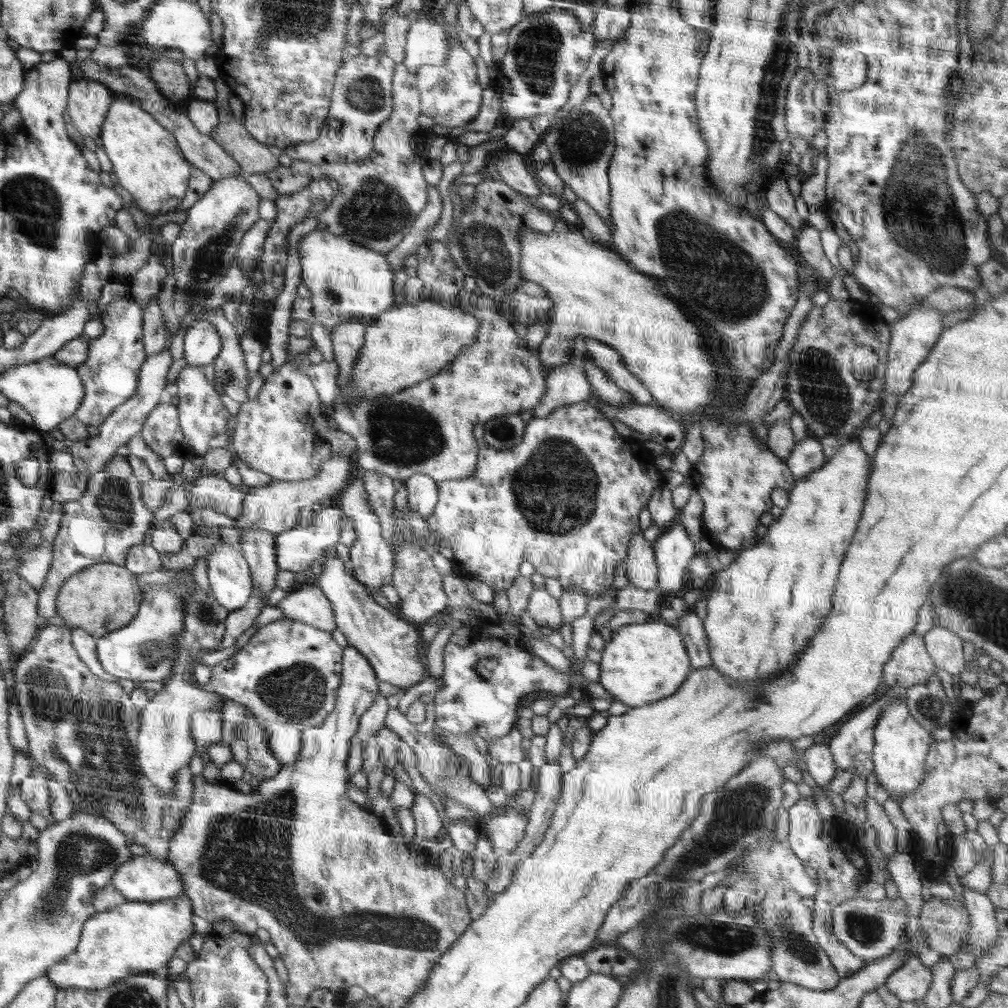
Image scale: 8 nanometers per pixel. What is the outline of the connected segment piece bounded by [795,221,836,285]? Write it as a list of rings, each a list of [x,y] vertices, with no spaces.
[[[806,221],[805,226],[796,235],[795,244],[802,258],[815,270],[816,276],[826,280],[830,285],[830,280],[836,271],[824,254],[822,243],[820,243],[820,231],[807,224]]]

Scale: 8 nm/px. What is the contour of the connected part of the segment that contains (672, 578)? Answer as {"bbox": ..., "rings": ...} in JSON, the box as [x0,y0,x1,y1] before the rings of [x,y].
{"bbox":[655,520,696,595],"rings":[[[674,520],[666,532],[655,535],[657,586],[664,595],[680,590],[684,582],[684,571],[692,558],[696,557],[696,547],[686,535],[680,520]]]}

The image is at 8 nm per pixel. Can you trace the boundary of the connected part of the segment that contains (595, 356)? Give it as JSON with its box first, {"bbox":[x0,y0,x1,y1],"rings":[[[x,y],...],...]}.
{"bbox":[585,338,657,405],"rings":[[[587,338],[585,350],[591,361],[604,369],[609,379],[613,380],[618,388],[632,395],[633,402],[639,405],[657,404],[643,382],[626,368],[622,355],[608,343],[597,338]]]}

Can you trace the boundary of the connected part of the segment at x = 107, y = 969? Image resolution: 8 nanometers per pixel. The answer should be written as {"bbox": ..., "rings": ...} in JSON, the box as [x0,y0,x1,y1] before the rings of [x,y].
{"bbox":[46,897,195,990],"rings":[[[188,897],[156,902],[126,901],[108,912],[96,912],[85,922],[78,949],[48,971],[46,978],[59,989],[100,990],[122,978],[164,970],[178,946],[195,932]]]}

